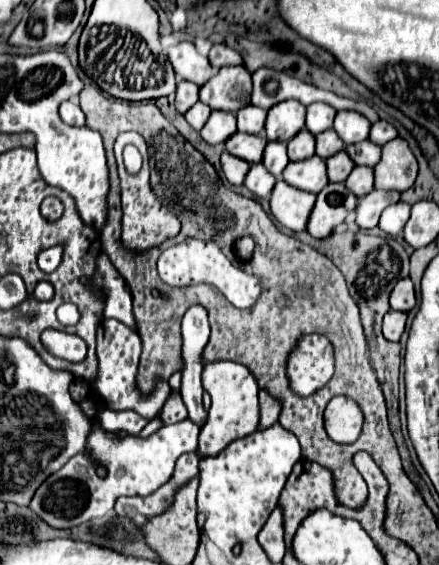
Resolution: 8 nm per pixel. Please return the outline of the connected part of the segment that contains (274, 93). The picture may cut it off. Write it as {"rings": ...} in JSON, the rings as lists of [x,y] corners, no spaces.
{"rings":[[[262,67],[262,69],[258,69],[258,71],[252,73],[252,85],[254,85],[254,87],[252,87],[250,103],[256,105],[256,107],[262,107],[262,109],[270,109],[272,105],[276,105],[276,103],[280,103],[280,101],[286,101],[286,99],[296,99],[296,101],[300,101],[302,105],[310,105],[310,103],[322,101],[322,103],[334,107],[336,111],[340,111],[340,109],[346,109],[346,111],[358,111],[358,113],[366,115],[366,119],[368,119],[370,123],[378,121],[376,111],[374,111],[368,103],[338,97],[338,95],[334,95],[332,91],[324,91],[324,89],[318,89],[318,87],[314,87],[314,85],[308,85],[308,83],[304,83],[304,81],[300,81],[300,79],[294,79],[294,77],[290,77],[290,75],[284,73],[284,71],[276,71],[276,69]]]}

